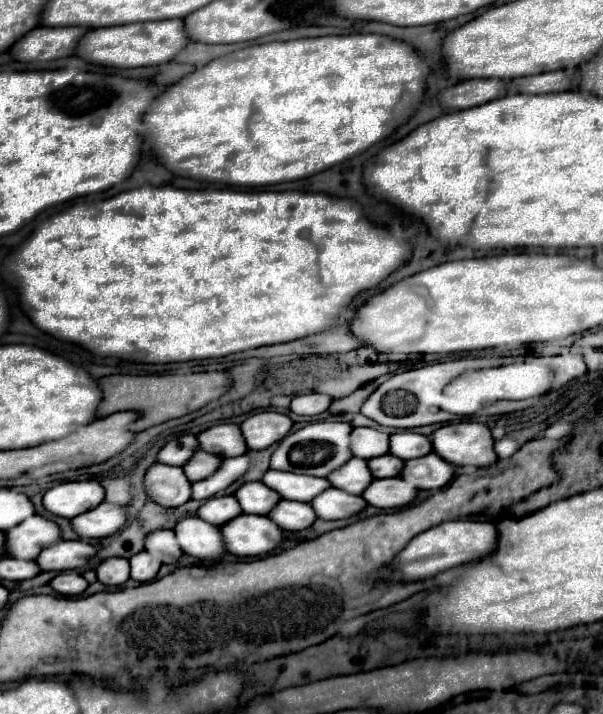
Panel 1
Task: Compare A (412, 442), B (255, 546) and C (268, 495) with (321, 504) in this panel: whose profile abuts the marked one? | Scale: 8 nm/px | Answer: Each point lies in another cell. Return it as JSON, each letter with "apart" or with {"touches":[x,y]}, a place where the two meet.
{"A":"apart","B":"apart","C":"apart"}

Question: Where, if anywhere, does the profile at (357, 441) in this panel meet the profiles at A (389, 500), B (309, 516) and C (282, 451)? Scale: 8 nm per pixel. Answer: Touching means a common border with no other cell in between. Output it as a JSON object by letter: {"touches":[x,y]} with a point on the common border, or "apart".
{"A":"apart","B":"apart","C":{"touches":[349,444]}}

